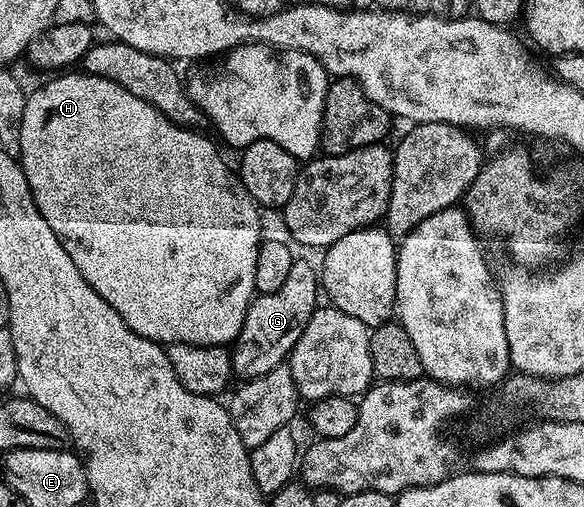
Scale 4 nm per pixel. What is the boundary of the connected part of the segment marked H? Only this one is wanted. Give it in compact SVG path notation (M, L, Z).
M72 70L49 80L52 80L49 84L42 85L36 93L28 96L22 114L18 163L24 169L24 177L30 186L32 197L42 218L46 218L50 230L54 230L66 254L70 254L70 262L78 266L82 278L86 278L90 287L116 311L122 318L122 322L126 322L126 326L134 334L147 340L154 340L161 346L169 344L231 345L243 328L248 305L256 292L254 266L258 266L258 250L262 243L261 209L252 195L245 190L239 175L233 169L231 172L227 162L220 157L220 152L216 149L217 141L207 140L209 138L207 135L171 124L162 113L154 110L154 106L142 102L142 98L134 98L130 90L122 90L122 86L106 78Z

